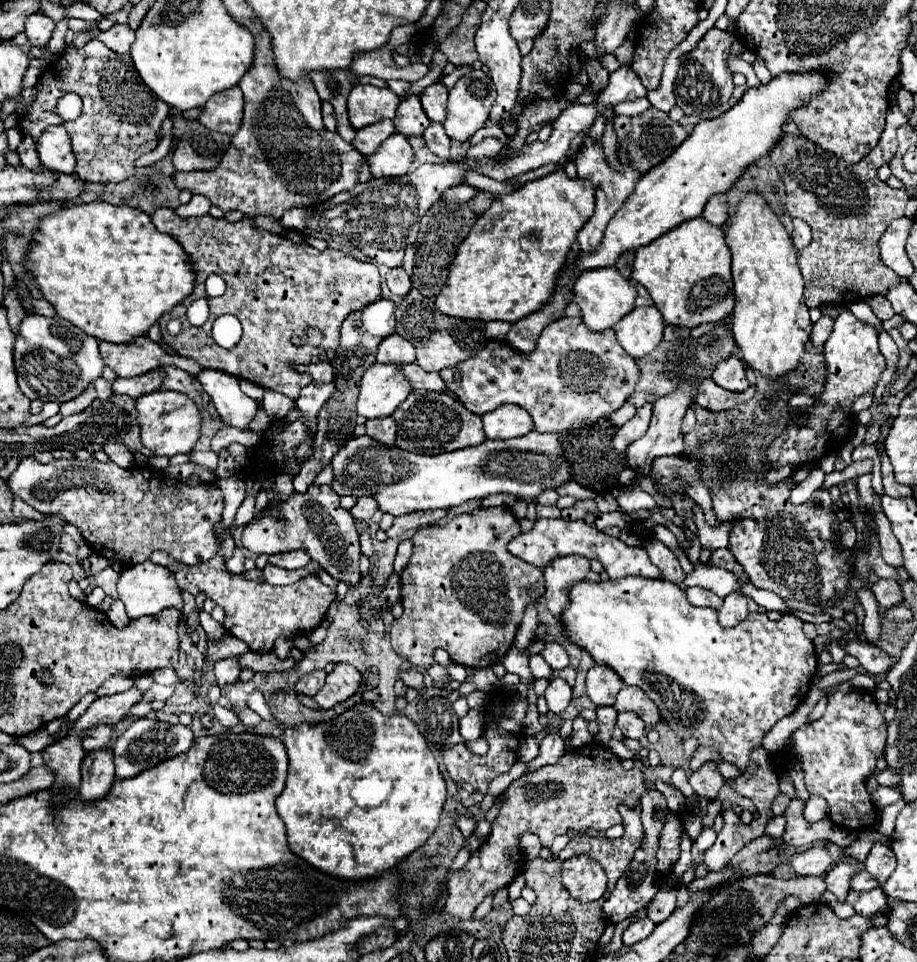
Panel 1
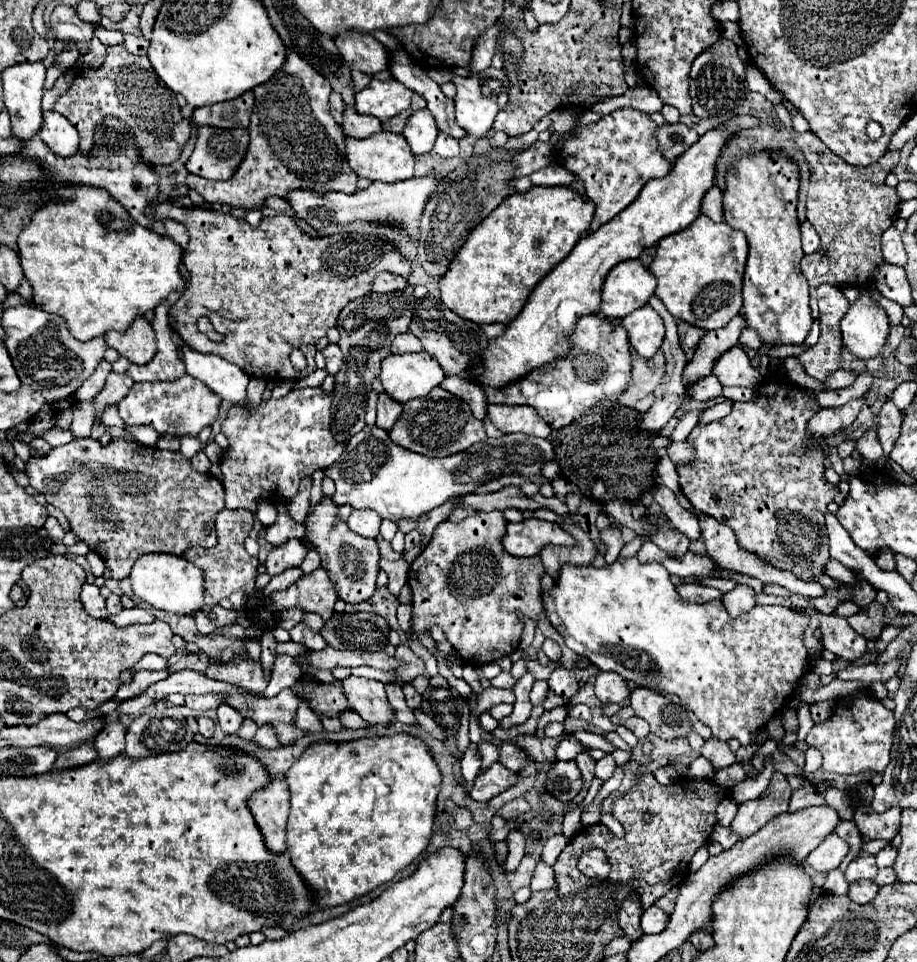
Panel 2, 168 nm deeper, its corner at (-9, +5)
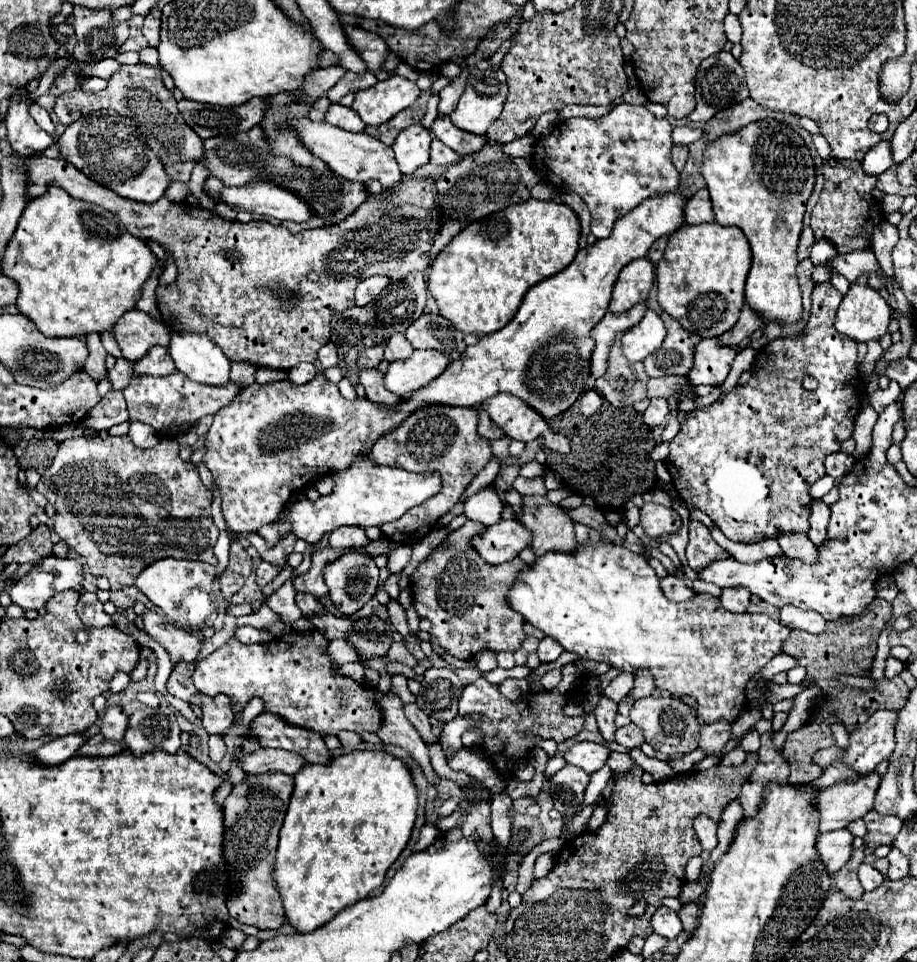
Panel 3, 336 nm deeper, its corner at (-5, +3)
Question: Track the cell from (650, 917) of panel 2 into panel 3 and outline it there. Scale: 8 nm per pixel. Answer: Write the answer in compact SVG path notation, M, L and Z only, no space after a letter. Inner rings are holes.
M659 906L657 908L657 912L653 914L653 920L651 920L651 926L655 928L657 934L661 934L661 936L665 936L669 940L677 938L679 932L683 930L677 912L673 912L673 910L665 908L665 906Z

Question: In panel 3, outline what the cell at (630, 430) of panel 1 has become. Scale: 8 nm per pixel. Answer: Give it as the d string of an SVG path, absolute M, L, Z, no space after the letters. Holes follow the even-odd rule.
M651 398L651 404L647 408L647 412L643 414L643 422L649 428L657 428L661 424L665 424L665 420L669 418L669 404L665 398Z

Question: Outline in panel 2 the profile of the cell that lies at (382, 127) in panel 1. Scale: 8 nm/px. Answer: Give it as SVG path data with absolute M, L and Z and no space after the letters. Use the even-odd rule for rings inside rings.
M345 108L345 120L343 120L343 130L347 136L353 136L357 140L369 138L377 132L383 130L381 120L375 116L367 116L367 114L357 114L351 112L351 108Z

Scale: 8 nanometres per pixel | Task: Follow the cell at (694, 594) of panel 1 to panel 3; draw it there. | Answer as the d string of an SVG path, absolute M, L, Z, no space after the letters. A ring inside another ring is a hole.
M665 576L665 578L661 578L659 580L659 586L661 586L661 590L663 590L663 594L669 598L669 600L673 600L673 602L687 602L687 600L691 600L693 596L695 596L695 592L687 586L687 582L683 580L683 578L679 578L679 576Z

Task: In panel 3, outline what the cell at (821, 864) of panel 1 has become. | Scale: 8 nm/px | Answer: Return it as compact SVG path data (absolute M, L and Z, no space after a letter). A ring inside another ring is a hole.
M847 828L833 830L833 832L821 834L817 838L817 850L819 850L821 860L827 866L829 874L835 874L837 870L841 870L847 864L851 850L853 850L853 840L855 840L855 836Z

